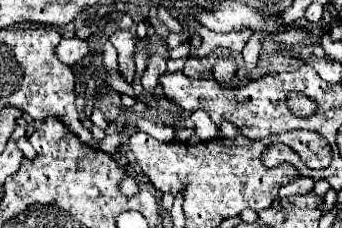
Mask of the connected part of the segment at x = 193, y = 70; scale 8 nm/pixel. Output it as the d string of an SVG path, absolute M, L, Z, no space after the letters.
M190 57L182 73L184 73L184 75L188 75L188 77L204 77L204 75L208 73L208 67L204 67L204 63L202 63L202 61L198 61L198 59Z

